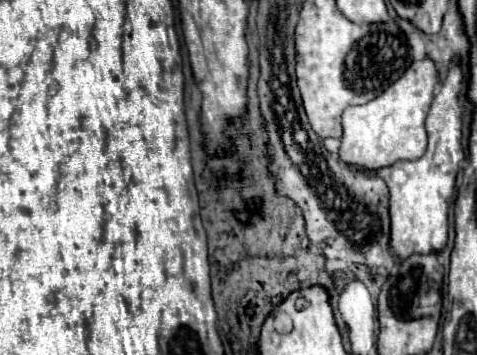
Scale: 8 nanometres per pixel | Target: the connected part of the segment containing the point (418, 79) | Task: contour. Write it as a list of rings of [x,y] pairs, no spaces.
[[[429,59],[411,63],[409,71],[379,97],[365,105],[347,107],[343,111],[343,137],[339,159],[357,169],[381,169],[401,159],[419,159],[427,147],[425,115],[439,83],[435,63]]]

